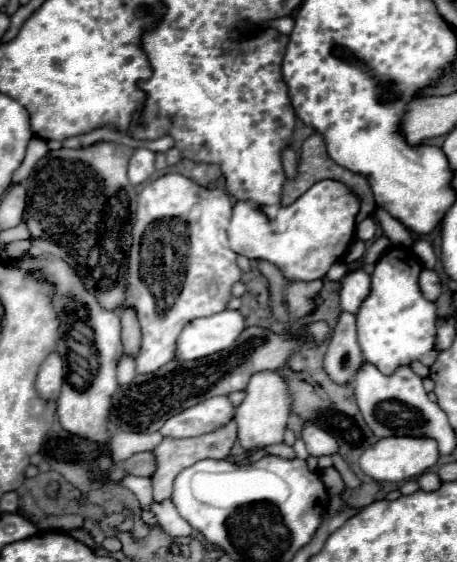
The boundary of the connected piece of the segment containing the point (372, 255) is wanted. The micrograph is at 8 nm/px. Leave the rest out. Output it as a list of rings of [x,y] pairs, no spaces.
[[[383,234],[381,238],[377,238],[377,240],[369,246],[369,250],[367,250],[367,254],[365,254],[365,262],[367,262],[367,264],[375,264],[375,262],[387,252],[389,246],[391,246],[391,240]]]

